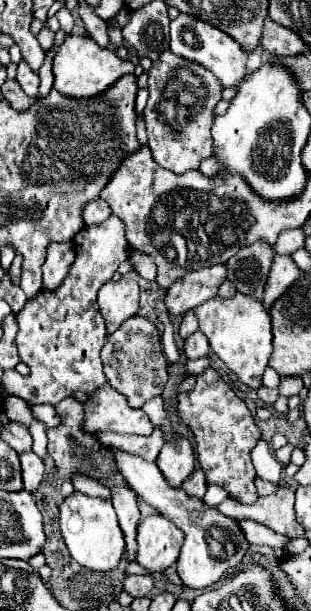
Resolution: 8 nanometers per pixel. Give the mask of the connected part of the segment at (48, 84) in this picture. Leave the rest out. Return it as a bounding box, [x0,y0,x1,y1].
[37,53,53,98]

